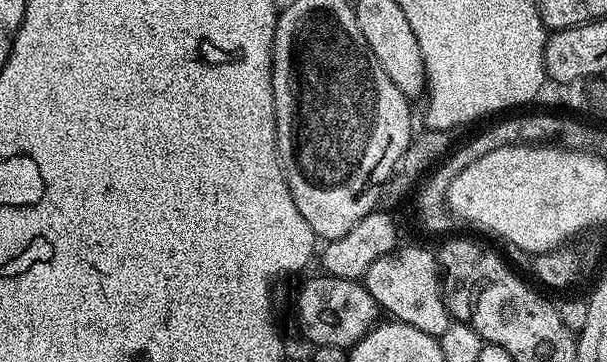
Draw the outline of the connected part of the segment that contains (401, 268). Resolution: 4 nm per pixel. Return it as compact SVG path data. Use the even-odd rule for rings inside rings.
M422 246L395 248L389 254L380 256L364 277L364 285L372 300L376 300L379 311L386 310L395 322L412 324L420 332L428 332L439 338L452 321L448 308L442 299L442 280L438 272L438 259L435 251Z

